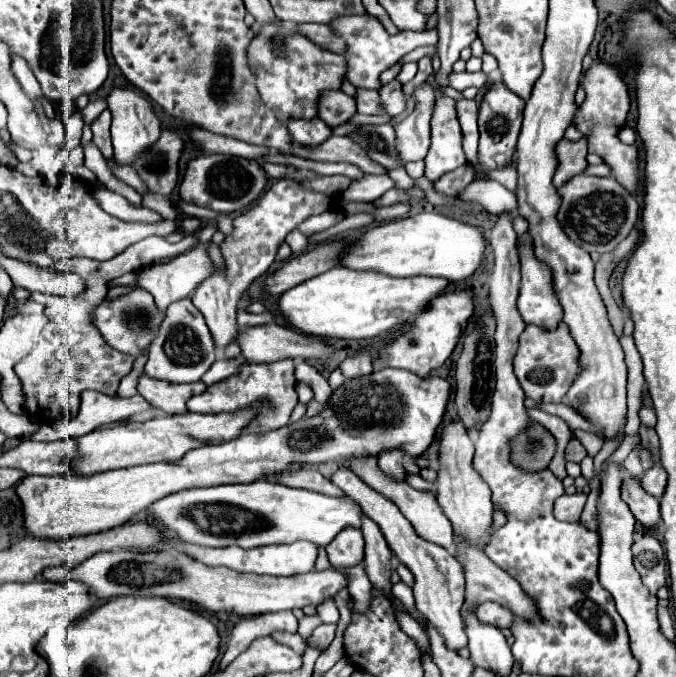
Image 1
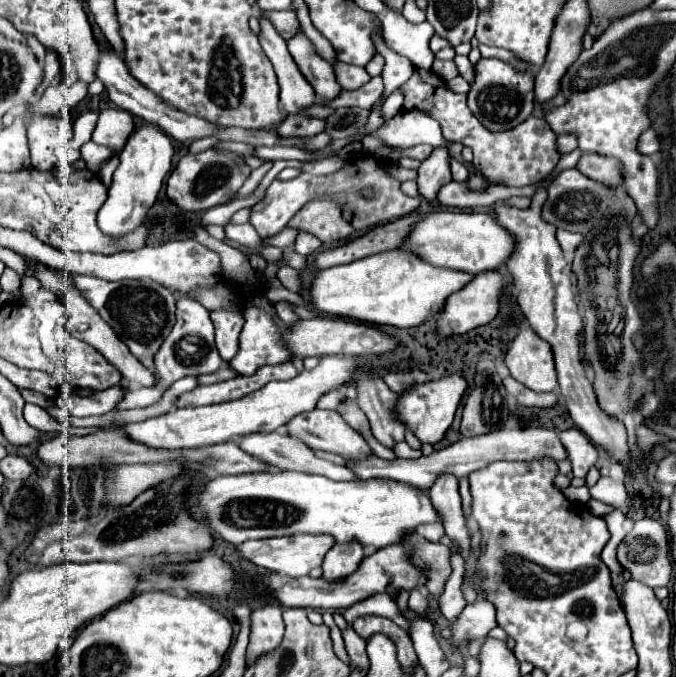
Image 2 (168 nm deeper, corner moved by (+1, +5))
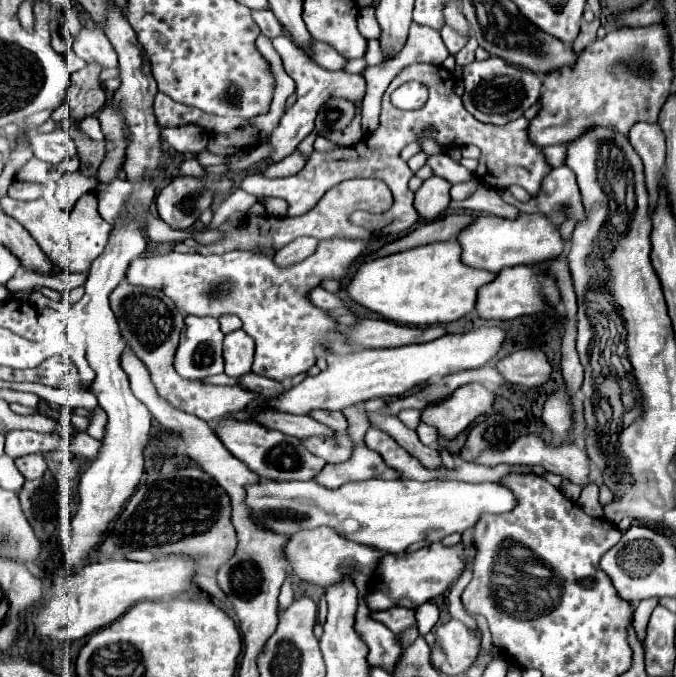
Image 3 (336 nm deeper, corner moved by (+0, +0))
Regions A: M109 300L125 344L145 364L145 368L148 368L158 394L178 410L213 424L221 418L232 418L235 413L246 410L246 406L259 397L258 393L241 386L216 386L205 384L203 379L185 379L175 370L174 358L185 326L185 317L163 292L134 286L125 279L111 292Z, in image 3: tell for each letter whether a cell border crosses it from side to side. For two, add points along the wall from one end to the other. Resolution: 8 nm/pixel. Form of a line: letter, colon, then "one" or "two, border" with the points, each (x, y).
A: one

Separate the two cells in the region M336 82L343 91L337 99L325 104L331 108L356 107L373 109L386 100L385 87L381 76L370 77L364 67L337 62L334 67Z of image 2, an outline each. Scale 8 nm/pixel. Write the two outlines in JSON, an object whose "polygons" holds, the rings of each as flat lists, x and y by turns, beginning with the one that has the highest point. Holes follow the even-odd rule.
{"polygons":[[[337,62,334,70,336,82,339,83,342,89,347,91,356,91,356,88,363,87,363,84,368,83,372,78,364,67,357,67,347,63]],[[381,76,373,77,363,87,356,88,356,91,343,91,337,96,337,99,331,100,325,104,331,108,356,107,360,109,373,109,375,105,384,103,386,100,385,87]]]}

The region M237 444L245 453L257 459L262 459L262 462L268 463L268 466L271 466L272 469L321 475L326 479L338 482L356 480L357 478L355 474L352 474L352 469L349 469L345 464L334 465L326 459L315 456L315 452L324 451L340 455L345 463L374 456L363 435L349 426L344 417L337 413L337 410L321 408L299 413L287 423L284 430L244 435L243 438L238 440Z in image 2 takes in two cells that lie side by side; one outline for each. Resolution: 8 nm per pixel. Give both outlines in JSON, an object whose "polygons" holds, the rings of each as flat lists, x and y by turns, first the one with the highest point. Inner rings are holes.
{"polygons":[[[315,408,311,411,299,413,299,415,296,415,296,417,287,423,284,431,298,438,302,443,307,444,307,447,310,447,314,452,324,451,340,455,345,463,374,456,363,435,358,433,355,428,349,426,346,420,344,420,344,417,337,413,337,410]],[[284,430,244,435,243,438,238,440,237,444,245,453,257,459,262,459,262,462,268,463,268,466,271,466,272,469,321,475,322,477,326,477,326,479,338,482,357,479,355,474,352,474,352,469,349,469,345,464,334,465,334,463,326,461,326,459,315,456,315,452,312,451,310,447,307,447,307,444,302,443,301,440,289,435,289,433]]]}

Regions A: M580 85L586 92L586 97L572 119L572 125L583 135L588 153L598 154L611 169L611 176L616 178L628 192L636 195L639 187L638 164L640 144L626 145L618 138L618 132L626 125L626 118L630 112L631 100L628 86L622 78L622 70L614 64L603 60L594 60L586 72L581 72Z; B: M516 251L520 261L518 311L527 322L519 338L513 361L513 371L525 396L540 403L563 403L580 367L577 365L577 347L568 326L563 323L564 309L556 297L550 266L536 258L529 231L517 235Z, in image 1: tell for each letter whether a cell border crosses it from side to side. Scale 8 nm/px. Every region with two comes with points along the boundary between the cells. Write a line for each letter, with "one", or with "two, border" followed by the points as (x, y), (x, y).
A: one
B: two, border (562, 322), (554, 330), (544, 330), (533, 323), (527, 324)

